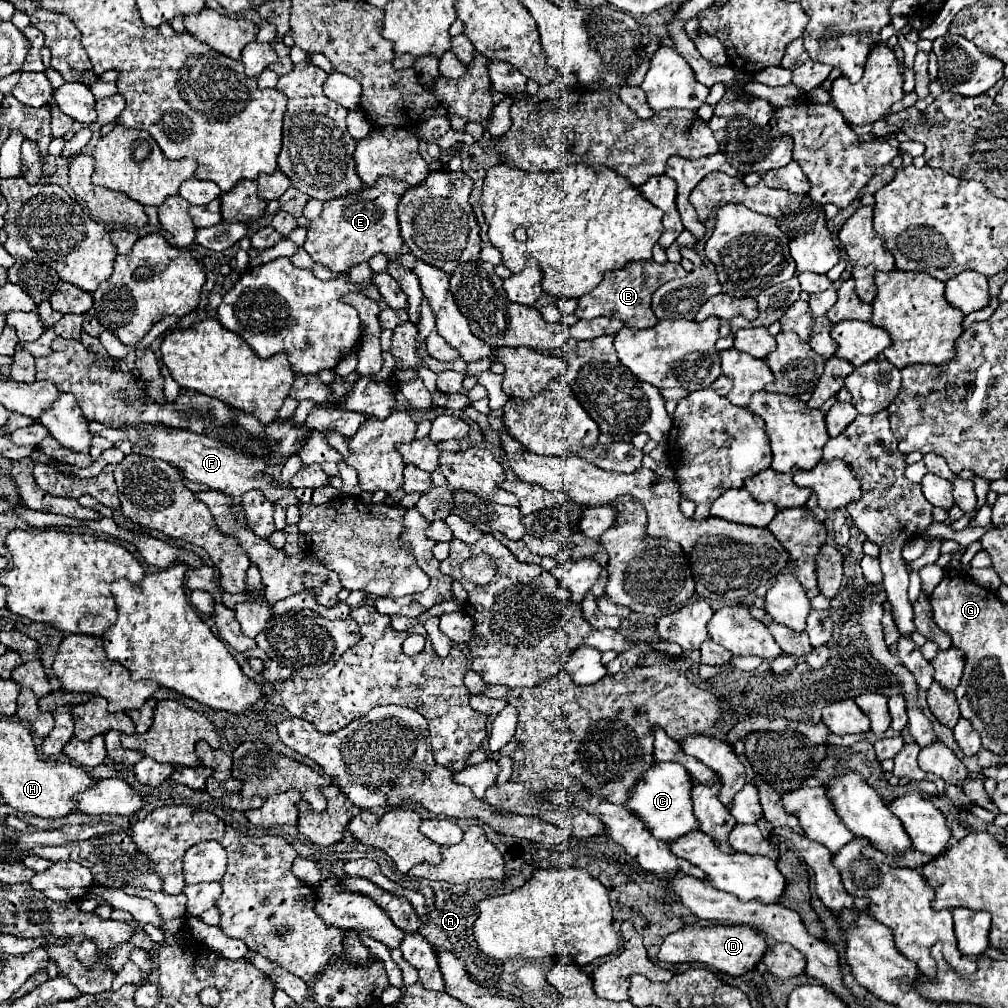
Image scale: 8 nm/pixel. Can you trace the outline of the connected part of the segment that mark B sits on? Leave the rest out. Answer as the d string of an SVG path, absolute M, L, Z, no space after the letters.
M653 260L631 262L621 270L609 272L593 292L581 296L575 314L577 318L583 318L583 320L591 320L597 316L609 316L609 318L617 318L625 322L629 328L651 328L659 322L651 310L653 292L665 282L673 280L675 276L685 276L685 274L687 270L681 264L673 264L673 262L665 262L665 264L657 264Z

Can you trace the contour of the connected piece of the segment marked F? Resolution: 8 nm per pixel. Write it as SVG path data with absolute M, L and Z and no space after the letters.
M137 424L121 428L127 438L135 444L135 454L143 454L149 458L161 458L175 468L183 470L183 476L191 482L207 484L211 490L223 490L229 496L243 496L249 490L261 490L269 502L279 502L283 508L289 504L297 504L297 496L293 492L285 492L281 486L281 469L283 464L267 464L263 460L245 458L237 450L225 446L219 440L213 440L205 434L195 434L181 428L169 428L165 424Z

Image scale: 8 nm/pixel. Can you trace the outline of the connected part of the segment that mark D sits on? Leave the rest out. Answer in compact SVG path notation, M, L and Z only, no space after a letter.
M721 924L703 926L703 928L685 926L663 940L663 944L659 946L657 960L669 962L669 964L703 962L717 972L723 972L729 976L741 976L761 960L765 950L767 950L765 938L761 938L749 926L721 926Z

